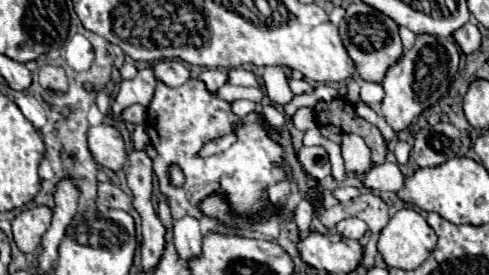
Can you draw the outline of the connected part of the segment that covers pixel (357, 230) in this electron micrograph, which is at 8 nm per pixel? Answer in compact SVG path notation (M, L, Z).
M349 217L349 219L343 219L343 221L337 223L337 231L339 231L343 237L347 237L347 239L359 241L359 239L365 235L365 231L367 231L367 223L363 223L361 219Z

